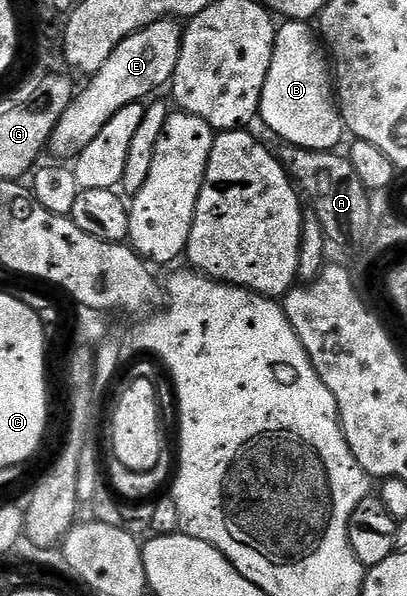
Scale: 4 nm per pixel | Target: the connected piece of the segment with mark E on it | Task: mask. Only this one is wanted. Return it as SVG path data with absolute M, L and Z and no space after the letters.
M166 19L156 21L147 27L143 27L137 33L133 33L99 67L97 73L88 78L85 90L78 92L73 98L73 102L63 111L63 119L53 132L51 142L51 153L53 149L54 158L57 159L75 159L107 127L107 119L115 115L123 107L127 107L136 101L144 102L148 93L153 93L156 89L161 89L170 84L173 80L173 72L179 59L181 50L182 26L176 20Z

